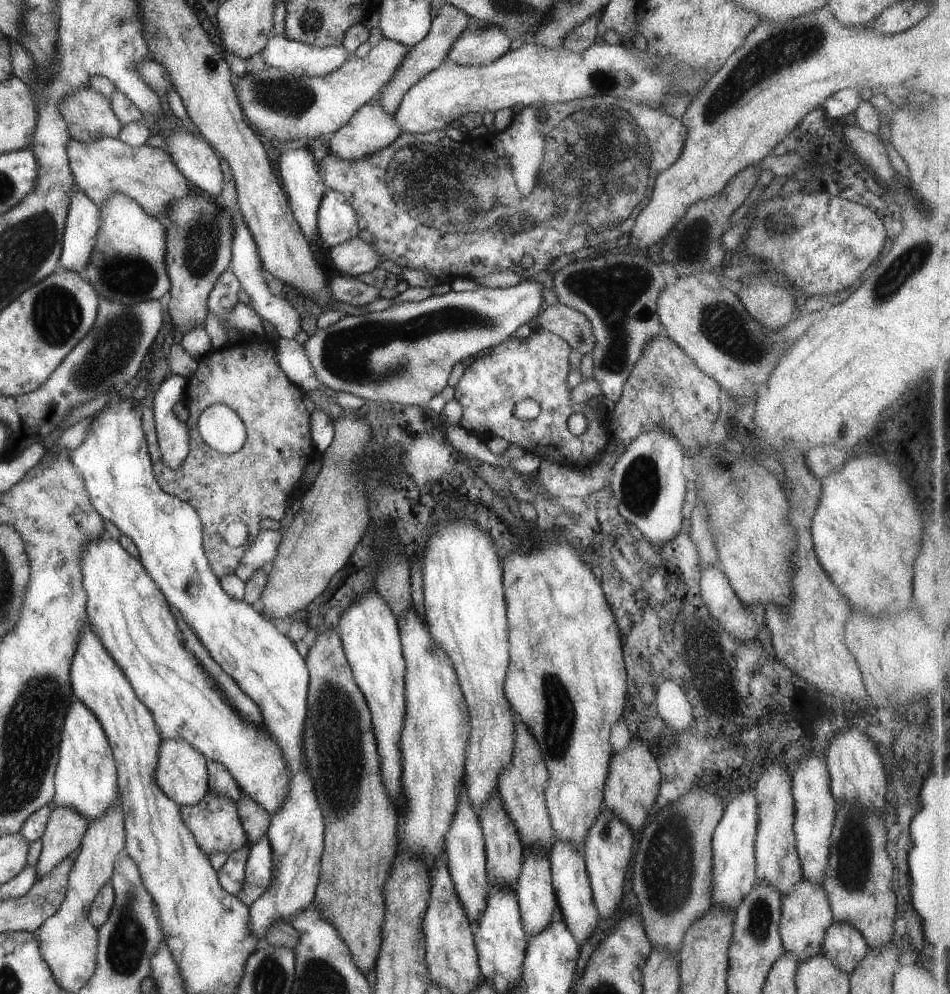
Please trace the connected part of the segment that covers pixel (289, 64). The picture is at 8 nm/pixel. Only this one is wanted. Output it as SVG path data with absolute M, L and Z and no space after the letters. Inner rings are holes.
M357 28L348 30L344 35L342 47L315 47L300 41L293 41L286 38L281 32L272 33L268 44L265 46L264 59L268 67L278 67L286 72L291 72L296 76L308 75L309 77L323 77L333 70L340 68L351 56L354 55L358 47L368 41L370 30Z

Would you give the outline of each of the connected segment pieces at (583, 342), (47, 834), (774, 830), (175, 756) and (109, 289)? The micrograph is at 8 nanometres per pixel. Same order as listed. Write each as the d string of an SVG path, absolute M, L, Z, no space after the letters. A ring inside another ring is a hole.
M560 303L548 306L536 314L540 330L563 338L573 351L588 355L595 347L595 336L590 321L580 311Z
M56 807L52 811L41 838L42 854L35 866L37 880L79 850L88 826L83 816L71 808Z
M778 764L766 768L754 788L758 801L758 828L754 841L756 880L776 889L782 898L793 890L796 883L803 880L801 860L795 845L795 804L792 789L792 773L786 772Z
M162 739L156 767L157 783L162 792L180 806L195 805L209 792L207 758L182 739Z
M122 193L110 195L100 208L102 222L90 262L80 272L82 278L95 288L98 296L125 305L164 296L171 289L165 261L167 229L134 199Z

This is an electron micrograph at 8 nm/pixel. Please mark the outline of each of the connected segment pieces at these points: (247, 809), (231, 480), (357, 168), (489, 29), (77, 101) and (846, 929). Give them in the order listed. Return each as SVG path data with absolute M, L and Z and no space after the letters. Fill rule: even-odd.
M245 793L241 794L240 800L237 802L237 811L251 845L267 834L271 823L271 814L259 807Z
M249 336L244 338L234 344L226 344L224 348L221 348L219 351L210 350L207 354L204 354L201 358L198 359L198 367L196 372L190 377L186 378L186 388L184 392L184 401L186 403L186 407L188 408L189 417L185 421L186 426L188 427L189 432L189 453L188 456L184 459L182 466L179 469L172 470L165 466L164 463L158 462L153 463L153 469L155 472L155 479L159 482L160 488L164 492L167 492L169 495L175 496L184 502L187 502L196 510L198 516L202 521L202 530L203 530L203 547L205 548L205 553L207 559L209 560L210 566L212 570L215 572L215 575L221 579L226 575L233 575L240 564L240 559L244 556L244 553L250 548L250 545L255 544L256 535L260 530L260 522L264 520L264 518L271 518L272 520L276 520L276 522L280 521L281 518L285 515L286 509L288 508L288 502L291 500L295 489L301 484L301 478L304 474L304 470L306 470L306 466L318 458L318 450L316 450L313 445L311 439L311 426L310 426L310 418L311 413L308 412L306 406L304 405L304 396L305 392L301 389L297 384L294 384L286 373L280 368L280 365L277 361L277 354L275 351L275 345L272 341L265 338L258 338L256 336ZM214 403L224 403L233 408L239 415L240 418L244 421L245 429L247 432L247 437L244 443L244 446L235 453L232 454L224 454L218 452L215 448L212 448L209 444L204 442L204 439L201 437L199 430L196 428L196 425L199 421L200 413L208 408L211 404ZM222 536L248 536L248 540L242 544L242 546L238 546L238 548L234 548L234 546L230 546Z
M608 96L586 97L563 103L532 103L531 106L520 107L516 110L511 123L504 130L495 134L487 133L479 137L472 136L466 137L462 141L453 141L446 136L444 131L432 131L421 135L402 133L390 146L357 161L347 161L331 153L323 158L318 166L327 188L340 191L346 196L358 214L357 223L360 231L356 237L373 245L382 261L390 260L406 269L426 271L430 274L436 273L438 277L445 275L451 279L481 279L498 271L512 271L524 279L530 279L534 274L542 272L545 266L557 256L570 255L582 248L609 240L617 241L624 234L629 234L638 213L650 200L657 174L678 160L687 136L688 128L684 126L682 120L670 116L662 110L662 107L655 109L644 103L614 99ZM542 111L546 117L544 121L538 119L538 112ZM526 254L532 256L534 260L530 268L522 268L520 264L520 260Z
M487 24L467 28L452 45L447 60L469 67L486 66L506 54L510 43L504 28Z
M88 85L65 97L59 111L68 123L71 138L83 143L99 137L118 139L123 127L112 110L111 101Z
M836 921L827 928L820 954L850 975L869 950L864 937L853 924Z

